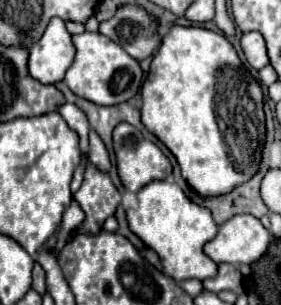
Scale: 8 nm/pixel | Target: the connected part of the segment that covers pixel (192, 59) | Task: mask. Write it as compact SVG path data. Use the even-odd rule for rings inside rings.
M170 24L168 30L162 34L162 42L160 46L156 48L154 56L152 56L152 62L150 62L150 70L140 86L140 94L142 94L142 124L148 128L148 132L152 132L160 142L166 144L166 148L176 156L178 164L180 164L180 170L182 170L182 176L184 180L200 194L200 196L220 196L220 194L226 194L230 192L236 184L240 182L246 182L256 170L258 170L258 164L260 164L260 150L264 146L264 100L262 100L262 88L260 84L248 74L248 70L244 68L244 64L240 62L234 46L218 32L212 32L212 30L206 30L206 28L200 28L200 26L180 26L180 24Z

